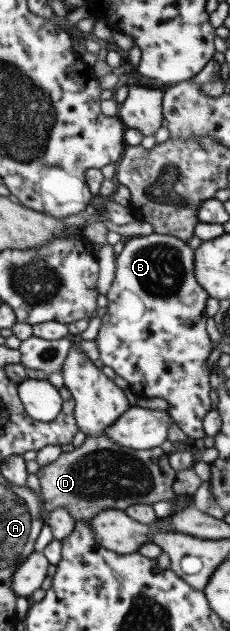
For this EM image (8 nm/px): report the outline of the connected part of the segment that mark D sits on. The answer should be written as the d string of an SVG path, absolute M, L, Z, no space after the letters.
M87 435L83 444L70 452L61 452L59 458L36 475L41 482L44 509L47 513L67 508L73 519L90 520L107 509L127 509L134 503L152 504L175 497L173 483L176 472L170 467L168 456L161 446L146 450L125 447L105 435Z

